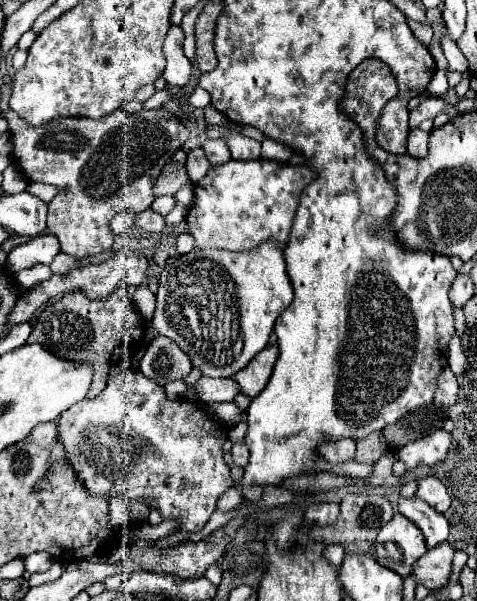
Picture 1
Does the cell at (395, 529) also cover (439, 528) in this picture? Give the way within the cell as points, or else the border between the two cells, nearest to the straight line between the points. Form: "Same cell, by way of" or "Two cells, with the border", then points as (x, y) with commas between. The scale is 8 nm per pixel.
Two cells, with the border (400, 512), (409, 521), (415, 523), (423, 532), (428, 548)

